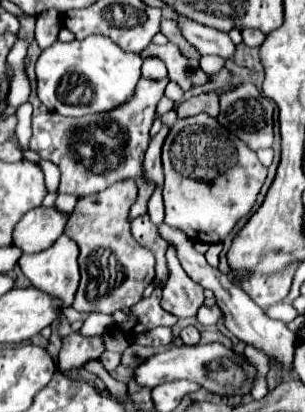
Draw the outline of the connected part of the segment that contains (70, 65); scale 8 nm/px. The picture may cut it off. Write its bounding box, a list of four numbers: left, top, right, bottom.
[35,35,143,117]

